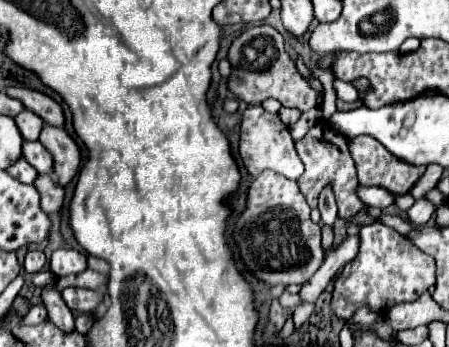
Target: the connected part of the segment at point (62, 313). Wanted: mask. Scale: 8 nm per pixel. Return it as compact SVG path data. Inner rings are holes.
M56 276L52 278L52 282L48 286L42 288L42 300L44 300L44 306L48 310L48 316L50 320L60 328L60 330L74 330L74 314L70 312L70 308L66 306L66 302L62 300L62 294L60 290L56 290Z

